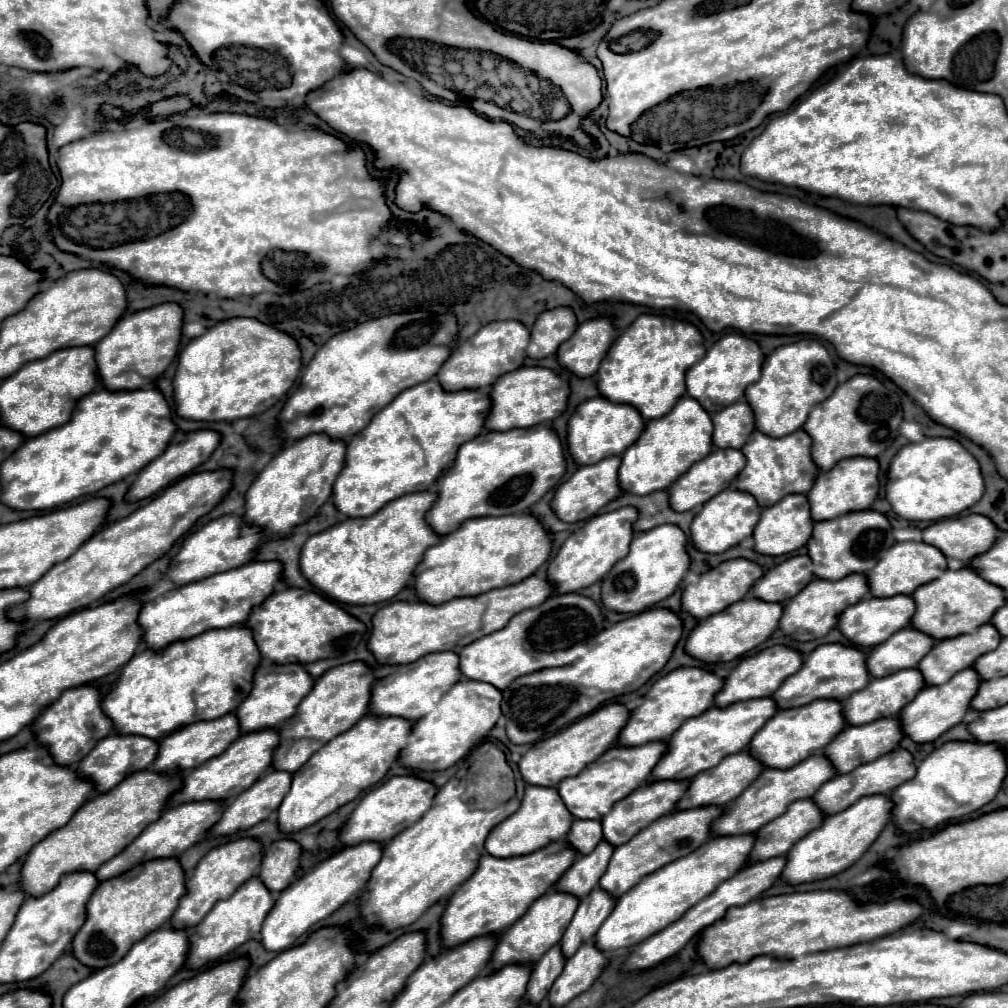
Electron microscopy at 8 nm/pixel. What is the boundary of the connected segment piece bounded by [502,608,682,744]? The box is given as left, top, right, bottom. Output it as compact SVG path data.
M652 608L604 628L596 636L594 648L572 666L544 668L516 678L502 692L508 738L514 744L532 744L552 736L556 730L572 724L572 720L592 714L604 702L638 690L666 666L680 638L682 620L668 608Z

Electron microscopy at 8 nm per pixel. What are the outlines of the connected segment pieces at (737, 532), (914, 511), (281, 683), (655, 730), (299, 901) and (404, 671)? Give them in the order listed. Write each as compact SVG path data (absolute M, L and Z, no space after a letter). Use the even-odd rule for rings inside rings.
M726 488L720 494L716 494L712 500L704 504L704 508L696 514L692 522L692 540L698 550L718 554L724 552L736 544L740 544L744 538L754 532L754 524L758 524L762 508L754 504L754 496L746 496L746 492L738 492L738 488Z
M924 438L922 442L906 444L894 456L888 472L886 498L892 504L894 512L906 520L942 520L960 514L962 510L974 506L984 494L984 478L980 472L978 460L954 438Z
M262 660L254 674L252 692L236 710L242 732L278 728L282 722L294 716L294 708L298 708L298 704L302 702L302 696L306 696L310 688L314 688L314 680L302 664L274 664L270 660Z
M676 668L652 684L644 702L632 710L628 724L620 732L620 746L640 746L654 740L668 740L688 718L700 716L714 706L714 696L722 690L722 678L704 668Z
M360 842L356 846L344 846L340 852L332 852L314 870L290 884L284 892L280 892L274 908L262 924L264 948L272 952L288 950L298 936L308 932L316 922L324 920L350 898L354 898L358 894L358 888L362 888L362 880L370 876L370 868L378 864L378 852L382 852L380 842Z
M456 652L426 654L416 662L400 666L396 672L384 676L382 680L374 684L370 712L376 716L400 716L400 718L414 722L422 718L426 712L430 712L430 708L434 708L434 704L438 704L438 700L442 700L442 696L446 696L446 692L460 678L462 676L458 676L458 654Z

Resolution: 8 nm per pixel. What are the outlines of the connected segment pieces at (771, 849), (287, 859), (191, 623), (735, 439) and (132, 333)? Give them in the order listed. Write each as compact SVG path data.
M812 798L796 800L790 808L768 822L756 832L756 844L750 854L750 862L768 860L774 856L784 856L802 836L820 828L824 822L824 812Z
M292 838L276 840L264 850L264 860L258 876L270 892L280 892L292 882L300 866L300 858L302 846L296 840Z
M252 560L240 568L220 572L204 580L184 584L178 590L166 592L164 596L142 606L138 622L144 630L144 642L152 650L162 650L170 642L198 636L210 628L228 628L242 624L242 620L246 620L246 612L250 612L254 604L262 604L262 600L274 592L274 586L278 582L282 582L282 562Z
M746 400L736 402L712 416L714 422L714 444L718 448L742 448L750 432L754 432L754 412Z
M164 302L146 310L124 314L122 320L112 328L112 332L94 346L96 364L104 388L108 390L152 388L156 378L178 356L182 326L184 326L184 308L176 302Z

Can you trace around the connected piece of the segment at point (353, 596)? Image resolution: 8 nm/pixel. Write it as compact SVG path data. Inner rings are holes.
M436 492L406 494L386 504L374 516L346 518L344 522L310 536L300 554L302 574L324 594L344 604L378 604L394 598L400 590L414 584L414 568L418 566L418 560L422 560L422 552L426 552L430 544L438 544L440 540L440 536L426 522L426 512L434 506L436 498Z

